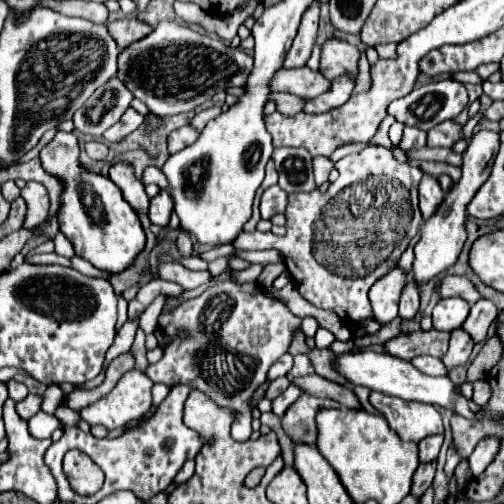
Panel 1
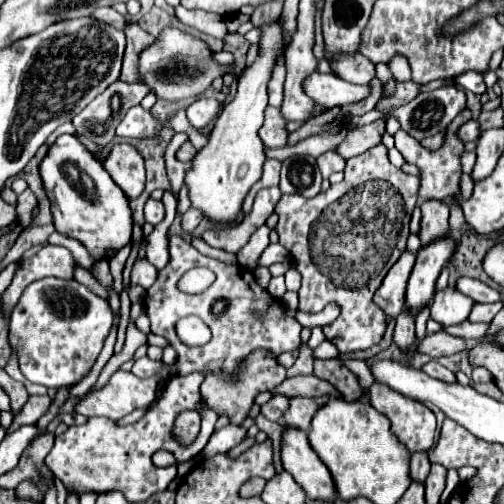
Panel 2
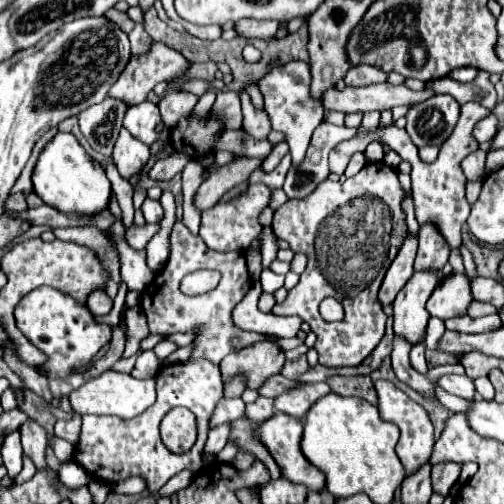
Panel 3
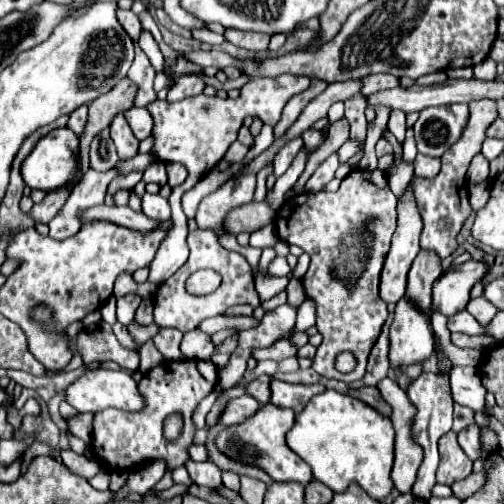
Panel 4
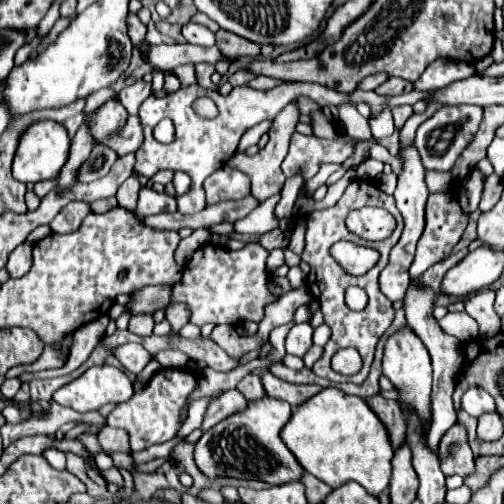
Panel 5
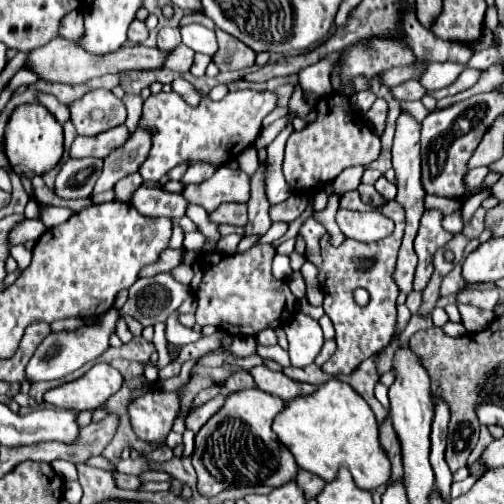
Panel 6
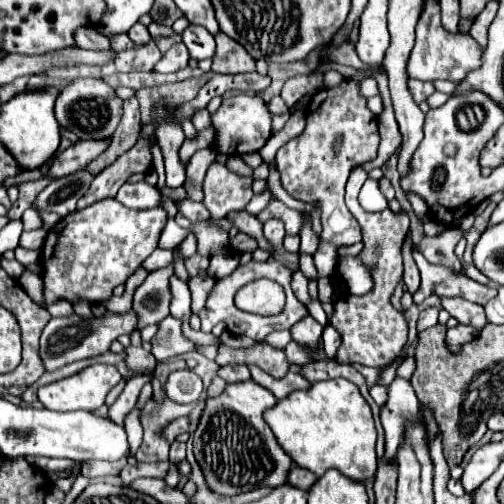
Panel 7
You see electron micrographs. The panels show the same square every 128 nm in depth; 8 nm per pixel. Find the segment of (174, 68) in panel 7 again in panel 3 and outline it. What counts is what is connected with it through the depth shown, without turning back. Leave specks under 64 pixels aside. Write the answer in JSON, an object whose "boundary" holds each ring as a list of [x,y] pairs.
{"boundary":[[[170,92],[158,102],[158,108],[162,112],[162,122],[172,128],[178,122],[178,116],[188,114],[198,102],[196,94],[190,92]]]}

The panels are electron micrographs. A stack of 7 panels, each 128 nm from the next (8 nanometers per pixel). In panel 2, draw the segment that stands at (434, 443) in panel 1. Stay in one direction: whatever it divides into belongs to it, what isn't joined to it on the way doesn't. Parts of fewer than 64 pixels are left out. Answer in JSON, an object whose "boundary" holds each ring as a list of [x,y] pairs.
{"boundary":[[[416,452],[416,454],[412,454],[412,460],[410,460],[410,478],[412,478],[414,482],[424,484],[428,472],[430,472],[428,454],[426,454],[426,452]]]}

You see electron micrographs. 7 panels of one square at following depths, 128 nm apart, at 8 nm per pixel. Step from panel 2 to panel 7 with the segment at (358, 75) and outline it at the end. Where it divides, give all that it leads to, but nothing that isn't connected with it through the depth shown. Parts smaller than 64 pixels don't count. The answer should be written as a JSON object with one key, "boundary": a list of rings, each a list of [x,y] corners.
{"boundary":[[[410,80],[410,82],[408,82],[408,86],[410,86],[410,92],[412,92],[412,96],[414,96],[414,102],[416,102],[416,104],[424,102],[424,100],[426,100],[430,94],[434,94],[434,92],[436,92],[436,88],[434,88],[434,82]]]}

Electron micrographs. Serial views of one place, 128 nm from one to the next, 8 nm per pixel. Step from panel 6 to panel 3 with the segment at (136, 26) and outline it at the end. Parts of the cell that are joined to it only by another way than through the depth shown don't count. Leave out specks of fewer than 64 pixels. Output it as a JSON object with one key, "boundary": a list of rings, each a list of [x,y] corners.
{"boundary":[[[110,8],[110,10],[106,12],[106,18],[112,20],[114,24],[118,24],[118,26],[122,28],[122,32],[126,32],[126,34],[134,28],[134,22],[130,20],[130,16],[128,16],[126,12],[118,12],[116,8]]]}

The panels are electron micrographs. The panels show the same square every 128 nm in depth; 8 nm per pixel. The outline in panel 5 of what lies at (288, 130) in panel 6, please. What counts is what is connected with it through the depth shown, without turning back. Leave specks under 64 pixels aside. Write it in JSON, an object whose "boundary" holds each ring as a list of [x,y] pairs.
{"boundary":[[[280,192],[262,202],[256,210],[246,216],[246,220],[234,222],[234,234],[264,234],[278,226],[278,220],[274,218],[274,206],[280,202]]]}

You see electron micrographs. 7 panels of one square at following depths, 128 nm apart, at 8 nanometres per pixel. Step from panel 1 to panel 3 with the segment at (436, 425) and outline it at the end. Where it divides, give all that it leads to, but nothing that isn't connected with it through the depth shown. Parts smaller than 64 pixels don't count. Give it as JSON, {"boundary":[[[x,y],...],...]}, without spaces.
{"boundary":[[[376,380],[374,386],[376,386],[376,392],[378,392],[378,402],[380,402],[378,410],[380,410],[380,416],[384,420],[388,420],[388,422],[394,422],[400,428],[400,442],[396,444],[396,454],[398,454],[402,466],[404,466],[406,476],[410,476],[410,474],[418,472],[420,466],[430,460],[432,446],[434,446],[434,428],[432,428],[432,422],[430,422],[426,410],[420,404],[416,404],[414,400],[410,400],[392,382],[388,382],[388,380]]]}

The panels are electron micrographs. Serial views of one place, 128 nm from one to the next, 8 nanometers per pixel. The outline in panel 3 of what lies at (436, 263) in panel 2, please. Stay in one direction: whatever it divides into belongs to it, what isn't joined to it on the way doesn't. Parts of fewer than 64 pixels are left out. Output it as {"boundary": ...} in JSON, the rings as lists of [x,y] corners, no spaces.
{"boundary":[[[416,272],[394,300],[394,334],[404,336],[412,346],[424,340],[430,318],[426,302],[438,282],[436,272]]]}

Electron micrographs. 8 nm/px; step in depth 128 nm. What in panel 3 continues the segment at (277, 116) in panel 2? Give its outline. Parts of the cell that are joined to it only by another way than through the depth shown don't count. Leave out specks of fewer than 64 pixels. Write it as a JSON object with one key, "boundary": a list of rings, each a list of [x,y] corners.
{"boundary":[[[240,90],[240,92],[238,92],[238,96],[240,96],[240,102],[242,102],[244,130],[246,130],[250,136],[254,136],[254,138],[258,138],[258,140],[264,140],[264,138],[268,136],[268,132],[272,130],[272,128],[270,128],[268,114],[266,114],[264,110],[262,110],[262,112],[258,112],[258,110],[252,106],[248,92]]]}

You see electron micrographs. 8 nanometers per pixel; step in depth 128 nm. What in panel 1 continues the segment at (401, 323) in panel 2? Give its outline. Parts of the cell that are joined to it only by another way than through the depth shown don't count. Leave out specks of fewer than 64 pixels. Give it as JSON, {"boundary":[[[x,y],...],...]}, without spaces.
{"boundary":[[[410,280],[402,292],[402,298],[400,298],[400,318],[414,320],[414,316],[418,314],[418,306],[420,306],[418,288],[416,288],[416,282]]]}

